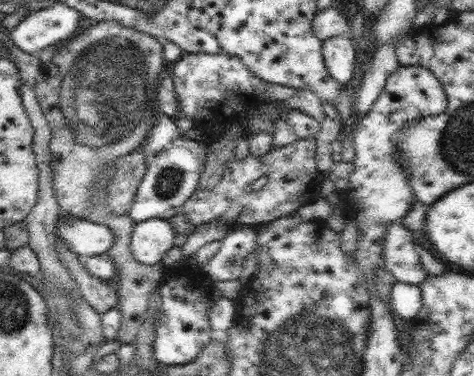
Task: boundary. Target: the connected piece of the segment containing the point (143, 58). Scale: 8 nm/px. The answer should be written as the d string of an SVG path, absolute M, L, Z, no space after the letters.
M114 21L92 22L90 29L77 31L74 37L60 43L56 48L51 63L43 69L45 76L36 82L34 88L41 111L52 132L49 146L54 195L60 209L76 218L86 217L94 223L104 224L115 235L114 245L108 251L114 260L119 279L119 287L116 289L119 300L116 307L122 314L120 331L115 341L130 343L136 339L140 327L144 324L148 300L164 280L168 268L162 262L146 265L134 259L130 246L135 221L126 213L114 215L109 212L108 191L104 198L95 198L95 201L89 201L89 197L92 197L92 187L100 179L104 179L103 169L117 157L141 149L147 135L154 129L160 113L157 102L159 79L169 70L170 65L164 60L163 45L158 38Z

